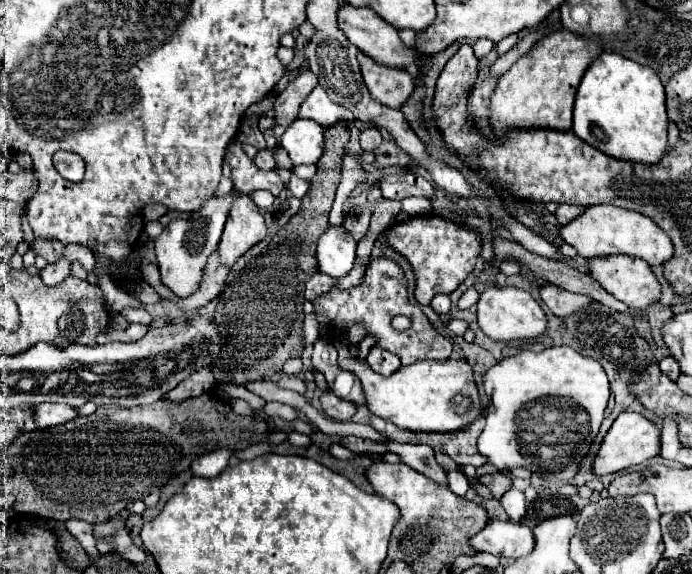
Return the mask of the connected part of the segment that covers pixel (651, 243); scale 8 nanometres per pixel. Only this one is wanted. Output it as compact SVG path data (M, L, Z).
M598 204L598 206L586 208L580 216L560 226L560 236L564 242L574 246L578 256L582 258L608 256L608 254L630 254L630 256L646 260L650 266L664 264L668 258L672 258L670 238L648 216L626 210L626 208L618 208L612 204Z

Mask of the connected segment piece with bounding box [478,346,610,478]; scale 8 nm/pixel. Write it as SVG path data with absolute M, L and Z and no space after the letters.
M552 346L544 348L542 352L522 350L516 356L504 358L486 372L484 390L490 398L490 406L494 412L486 410L486 428L478 438L480 454L486 456L488 462L492 462L500 472L510 470L512 466L526 466L534 470L538 476L542 476L542 468L538 466L540 460L536 460L536 448L534 452L528 450L528 444L524 446L520 438L520 426L516 424L518 412L528 402L546 396L562 396L572 400L572 478L574 478L578 472L578 462L590 450L590 444L600 430L602 414L610 398L608 376L602 364L594 358L582 356L570 346Z

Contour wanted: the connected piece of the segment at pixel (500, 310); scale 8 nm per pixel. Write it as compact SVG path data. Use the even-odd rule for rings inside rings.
M490 286L480 294L478 300L478 324L480 330L490 336L492 340L528 340L528 338L538 338L546 332L548 328L548 318L542 310L542 306L524 290L518 290L514 286Z

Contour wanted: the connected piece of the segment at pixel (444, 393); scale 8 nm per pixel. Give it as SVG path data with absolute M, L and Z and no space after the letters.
M344 334L344 338L338 338L334 342L334 346L338 350L338 364L344 370L354 372L362 380L366 406L374 416L380 416L384 420L394 422L400 428L414 430L414 432L454 432L454 430L460 430L460 428L472 424L478 418L480 396L478 396L478 390L474 384L472 368L466 360L422 360L422 362L416 362L410 366L402 366L392 376L382 376L382 374L372 372L372 368L364 360L358 360L348 352L346 334Z

